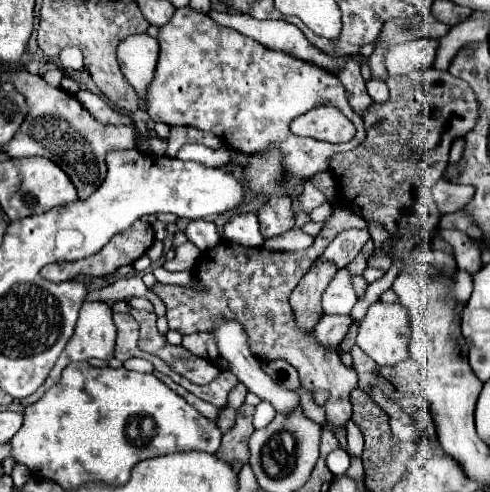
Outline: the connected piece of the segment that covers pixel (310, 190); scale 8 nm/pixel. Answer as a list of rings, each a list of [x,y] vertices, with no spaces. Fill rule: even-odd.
[[[304,181],[304,193],[302,193],[302,197],[298,197],[300,207],[306,213],[310,213],[314,207],[322,205],[324,201],[326,201],[326,195],[316,185],[312,185],[312,181]]]

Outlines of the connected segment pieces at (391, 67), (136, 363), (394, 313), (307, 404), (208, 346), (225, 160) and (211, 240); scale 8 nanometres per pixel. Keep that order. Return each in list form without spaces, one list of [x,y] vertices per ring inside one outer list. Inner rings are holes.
[[[420,37],[408,43],[400,43],[388,49],[384,57],[386,71],[390,75],[408,75],[414,69],[430,69],[436,59],[436,49],[440,41],[438,39],[428,39]]]
[[[128,359],[128,361],[124,363],[124,367],[126,367],[126,369],[130,369],[130,371],[154,373],[154,367],[152,367],[152,363],[150,363],[150,361],[146,361],[146,359]]]
[[[376,301],[374,305],[370,305],[366,317],[362,319],[360,327],[358,327],[358,335],[356,335],[356,345],[370,357],[374,359],[378,365],[396,365],[400,361],[404,361],[408,357],[408,341],[412,335],[412,327],[410,327],[410,319],[408,319],[408,311],[400,305],[400,303],[382,303]]]
[[[303,387],[297,389],[296,392],[300,397],[300,404],[306,416],[318,424],[324,425],[326,421],[325,410],[314,402],[311,392]]]
[[[192,333],[192,335],[184,335],[182,345],[186,349],[190,349],[198,357],[206,357],[210,361],[216,359],[216,339],[214,339],[212,333]]]
[[[184,145],[178,151],[178,159],[184,161],[198,161],[208,167],[224,167],[230,163],[230,153],[226,147],[220,149],[210,149],[204,145]]]
[[[196,219],[190,221],[186,227],[186,237],[188,241],[192,241],[200,251],[206,251],[214,245],[218,245],[220,237],[216,231],[216,225],[212,221],[204,221],[204,219]]]

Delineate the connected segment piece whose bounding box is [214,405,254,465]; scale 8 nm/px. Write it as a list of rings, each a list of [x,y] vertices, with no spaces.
[[[242,405],[236,411],[236,423],[234,423],[234,427],[222,437],[220,449],[214,453],[218,459],[222,459],[228,465],[232,465],[234,461],[248,463],[248,455],[250,453],[246,449],[246,439],[254,431],[254,427],[252,427],[252,415],[254,415],[254,407],[250,407],[250,405]]]

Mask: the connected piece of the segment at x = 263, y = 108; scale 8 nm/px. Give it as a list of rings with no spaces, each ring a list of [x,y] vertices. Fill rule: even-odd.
[[[192,7],[176,9],[174,17],[160,27],[158,43],[160,59],[154,81],[150,83],[148,109],[154,121],[214,133],[226,147],[250,155],[266,153],[266,149],[276,145],[282,153],[284,169],[300,179],[328,171],[332,155],[358,147],[366,137],[362,117],[350,109],[336,75],[284,51],[266,49],[234,29],[220,27],[206,13],[198,13]],[[322,105],[334,105],[356,125],[352,141],[332,145],[298,137],[290,131],[290,123],[296,117]]]

